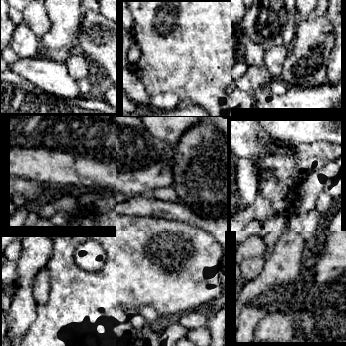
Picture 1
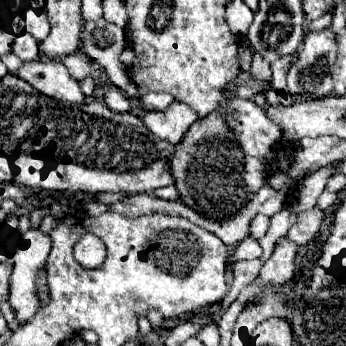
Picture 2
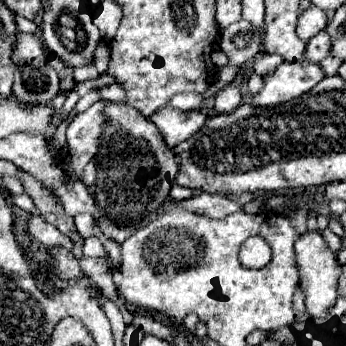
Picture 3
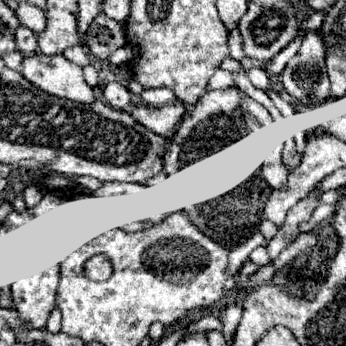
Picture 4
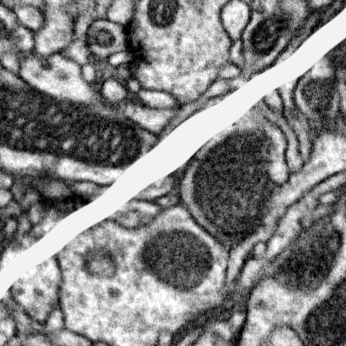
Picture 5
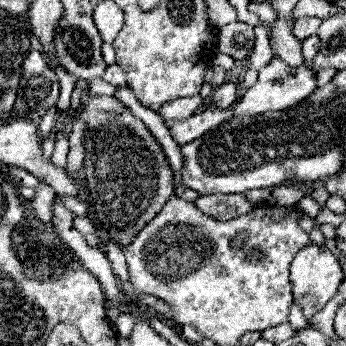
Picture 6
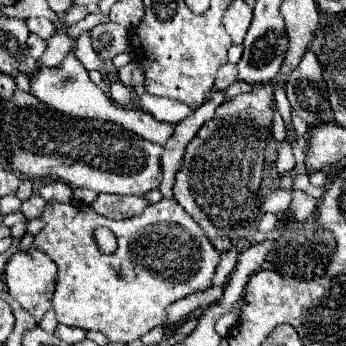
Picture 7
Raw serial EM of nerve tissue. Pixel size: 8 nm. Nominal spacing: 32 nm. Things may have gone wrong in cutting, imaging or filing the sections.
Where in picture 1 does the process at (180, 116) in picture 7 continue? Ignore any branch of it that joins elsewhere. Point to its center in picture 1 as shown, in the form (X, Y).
(163, 102)

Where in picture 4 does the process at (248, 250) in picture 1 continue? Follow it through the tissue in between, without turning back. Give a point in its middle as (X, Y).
(260, 257)

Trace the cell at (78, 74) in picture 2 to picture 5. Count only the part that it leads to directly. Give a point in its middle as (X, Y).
(78, 52)

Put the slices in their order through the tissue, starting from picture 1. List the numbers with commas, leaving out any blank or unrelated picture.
1, 2, 3, 4, 5, 6, 7

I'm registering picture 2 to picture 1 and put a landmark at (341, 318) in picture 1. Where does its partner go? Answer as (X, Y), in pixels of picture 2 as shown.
(336, 322)

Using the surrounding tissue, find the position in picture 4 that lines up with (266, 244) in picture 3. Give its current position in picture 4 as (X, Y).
(87, 259)

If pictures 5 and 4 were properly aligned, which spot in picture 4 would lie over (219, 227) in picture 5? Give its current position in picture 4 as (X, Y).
(220, 233)

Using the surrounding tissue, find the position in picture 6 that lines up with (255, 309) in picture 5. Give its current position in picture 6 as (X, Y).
(95, 303)

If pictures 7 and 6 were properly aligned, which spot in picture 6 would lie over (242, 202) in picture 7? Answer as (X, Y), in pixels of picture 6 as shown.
(103, 202)

